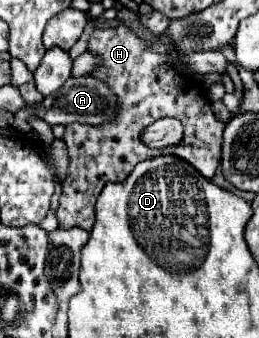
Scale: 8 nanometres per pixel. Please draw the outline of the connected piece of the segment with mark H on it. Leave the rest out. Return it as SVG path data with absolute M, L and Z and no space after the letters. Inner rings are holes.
M128 26L118 28L96 28L88 38L88 52L96 56L96 68L90 72L92 78L102 80L116 96L114 120L88 126L88 124L66 124L64 144L68 150L68 176L62 184L62 196L58 200L56 218L62 230L94 226L94 206L98 194L108 182L122 182L138 162L156 156L176 156L192 166L206 162L206 170L198 170L204 178L212 178L220 162L220 146L224 122L216 118L212 102L194 78L178 74L168 62L168 46L138 38ZM158 118L178 118L184 124L184 138L178 146L152 150L140 142L140 130L156 122Z

